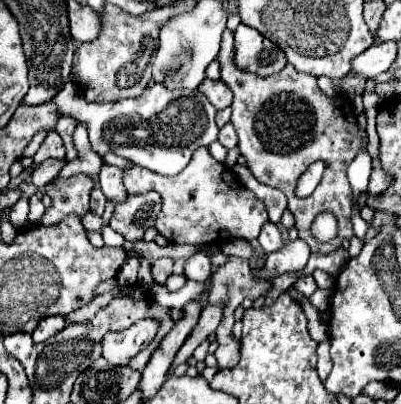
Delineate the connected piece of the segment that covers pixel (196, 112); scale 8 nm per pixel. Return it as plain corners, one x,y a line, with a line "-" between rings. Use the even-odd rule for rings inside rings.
67,82
51,102
59,116
71,116
79,124
87,124
91,148
99,156
113,152
135,162
137,166
149,168
163,176
181,172
189,164
191,154
199,146
209,146
211,142
215,142
219,132
215,124
217,110
205,94
185,88
169,90
159,82
151,88
145,88
139,98
129,98
113,104
87,102
81,92
77,92
77,86
73,82

